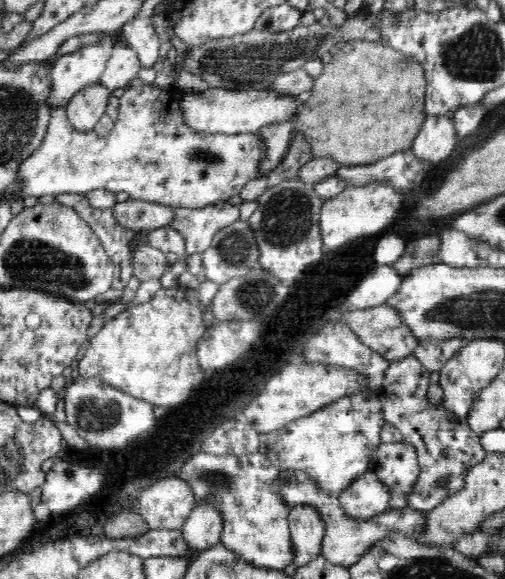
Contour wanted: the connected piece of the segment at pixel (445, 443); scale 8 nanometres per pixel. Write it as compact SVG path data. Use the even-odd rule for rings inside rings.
M413 354L401 360L390 362L387 370L385 370L385 376L381 386L375 393L381 399L381 404L383 404L383 416L386 422L392 424L397 430L400 430L404 440L412 444L416 452L419 472L413 483L411 492L406 496L407 506L413 509L413 511L433 510L439 502L443 502L445 498L449 498L455 492L459 492L465 486L467 470L471 466L477 466L479 462L483 462L485 456L488 454L481 446L479 437L474 434L467 421L461 421L461 419L457 421L453 413L447 413L447 409L443 407L443 402L437 404L437 406L429 402L427 399L429 385L429 370Z

